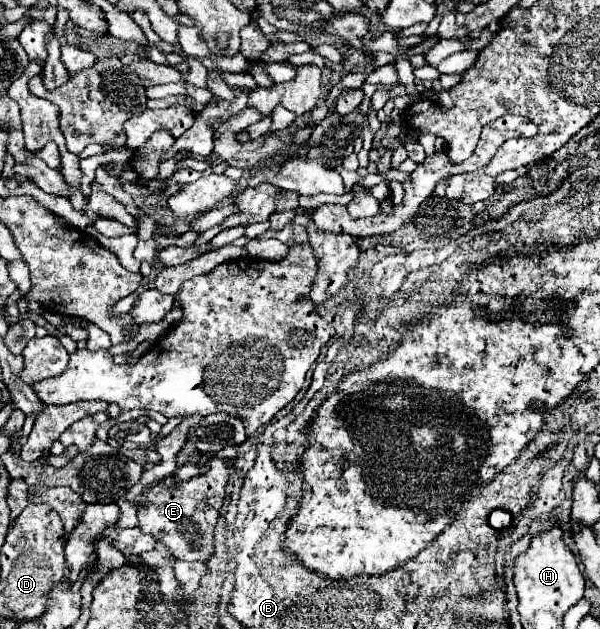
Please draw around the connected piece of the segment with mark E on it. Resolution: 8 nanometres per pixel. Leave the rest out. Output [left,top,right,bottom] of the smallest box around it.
[138,458,234,562]

